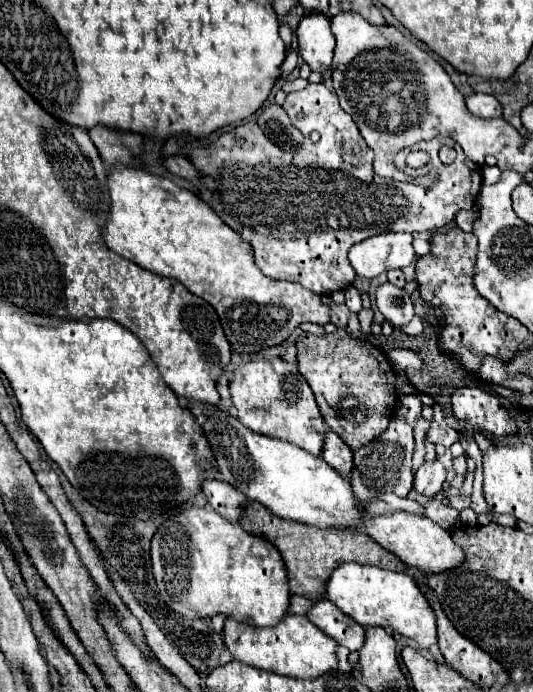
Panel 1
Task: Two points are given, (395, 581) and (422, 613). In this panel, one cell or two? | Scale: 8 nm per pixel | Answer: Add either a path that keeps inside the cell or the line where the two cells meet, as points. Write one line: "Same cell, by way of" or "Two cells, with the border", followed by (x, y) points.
Same cell, by way of (410, 613)

